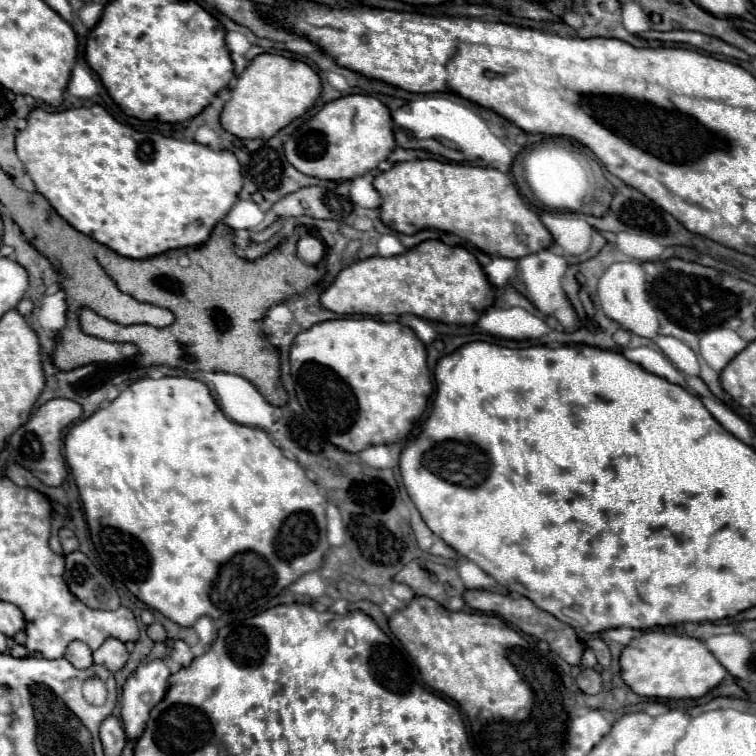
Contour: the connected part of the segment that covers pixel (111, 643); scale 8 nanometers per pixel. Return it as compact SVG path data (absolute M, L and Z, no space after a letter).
M109 637L99 649L93 651L93 659L95 659L95 663L105 665L111 673L115 673L127 663L129 653L127 653L123 641L119 641L115 637Z

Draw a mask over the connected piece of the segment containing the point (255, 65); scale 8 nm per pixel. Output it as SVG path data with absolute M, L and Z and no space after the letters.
M263 53L255 57L247 71L237 77L231 101L225 103L221 125L241 139L269 139L293 119L309 111L321 97L321 77L307 63L283 55Z

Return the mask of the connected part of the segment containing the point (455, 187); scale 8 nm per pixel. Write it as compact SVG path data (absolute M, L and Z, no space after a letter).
M415 159L393 165L373 179L381 193L381 221L397 233L415 235L423 229L449 231L477 249L519 259L553 245L553 237L541 223L541 217L525 207L511 179L493 167L473 167L445 163L437 159Z

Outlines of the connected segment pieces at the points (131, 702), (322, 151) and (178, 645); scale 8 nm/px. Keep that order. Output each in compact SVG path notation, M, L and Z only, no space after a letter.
M153 659L141 663L135 673L127 677L123 683L123 703L121 703L121 719L125 725L125 733L131 739L141 737L143 727L149 719L149 711L159 703L167 691L169 667L163 659Z
M345 95L321 107L321 111L299 127L289 145L285 143L287 161L305 175L325 181L349 181L377 169L395 149L393 119L389 107L371 95Z
M177 639L177 641L175 641L173 651L171 651L171 657L173 657L179 665L183 665L183 667L187 667L187 665L193 661L191 647L189 647L185 641L181 641L181 639Z

